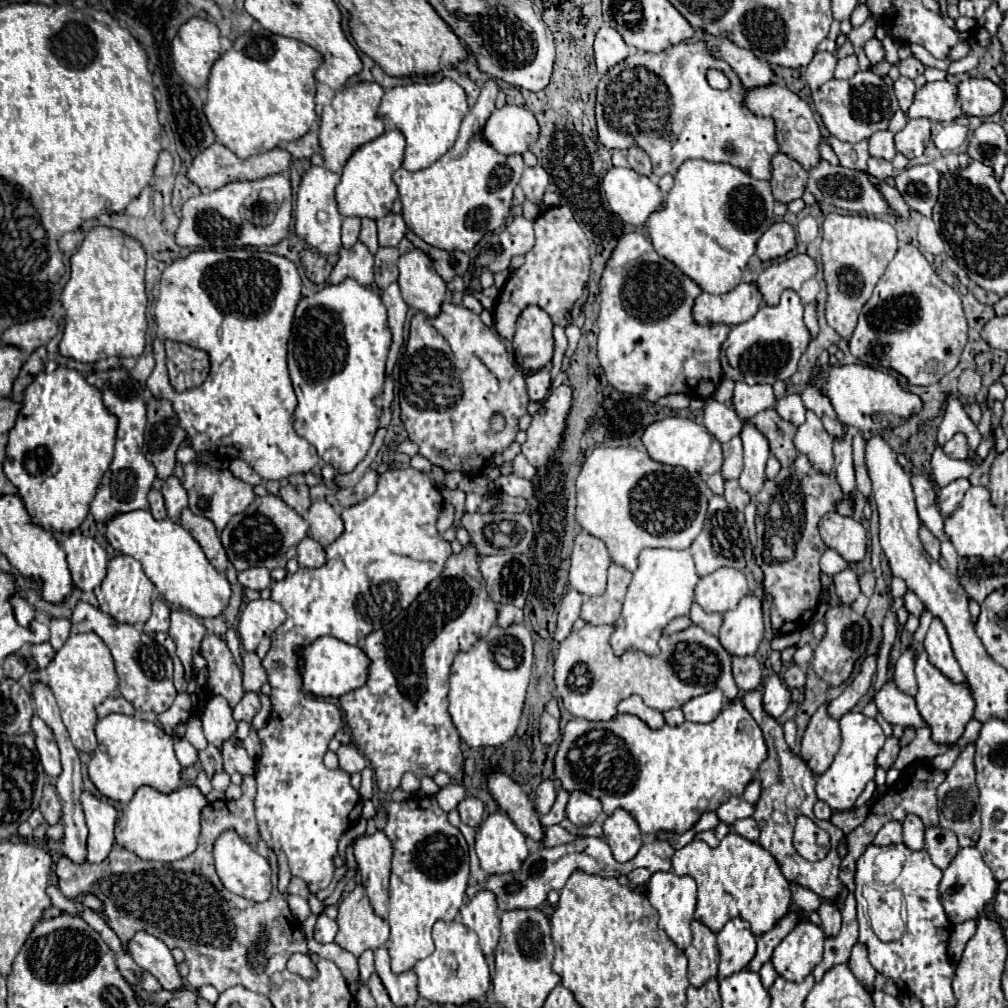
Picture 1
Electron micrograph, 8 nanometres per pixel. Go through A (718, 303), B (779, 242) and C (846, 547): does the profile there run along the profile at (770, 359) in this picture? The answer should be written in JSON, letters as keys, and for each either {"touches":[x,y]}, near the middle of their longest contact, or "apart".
{"A":{"touches":[748,318]},"B":"apart","C":"apart"}

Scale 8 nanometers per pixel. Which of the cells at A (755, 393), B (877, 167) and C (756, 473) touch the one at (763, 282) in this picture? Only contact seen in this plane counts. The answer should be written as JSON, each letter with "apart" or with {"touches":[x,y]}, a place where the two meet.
{"A":"apart","B":"apart","C":"apart"}

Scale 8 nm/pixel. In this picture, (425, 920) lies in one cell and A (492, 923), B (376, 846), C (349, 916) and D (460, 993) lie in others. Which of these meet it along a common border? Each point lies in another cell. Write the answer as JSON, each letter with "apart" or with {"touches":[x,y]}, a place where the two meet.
{"A":{"touches":[460,908]},"B":{"touches":[390,872]},"C":{"touches":[389,932]},"D":{"touches":[433,939]}}

